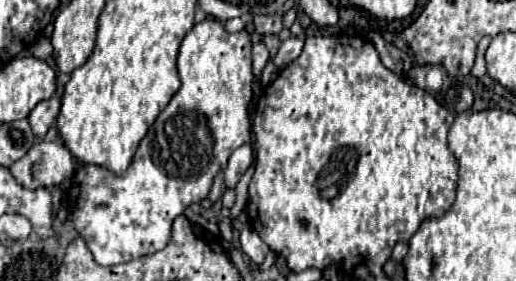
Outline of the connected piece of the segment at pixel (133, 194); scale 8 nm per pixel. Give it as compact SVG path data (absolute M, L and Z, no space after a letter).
M207 17L195 23L185 35L179 49L179 77L181 89L173 95L169 105L155 119L145 139L141 141L127 173L123 177L113 175L99 165L83 165L67 191L67 209L77 233L85 239L89 251L99 265L117 265L133 261L143 255L161 251L171 237L171 225L191 203L199 203L207 197L213 177L225 167L229 155L251 141L251 121L249 121L249 101L253 97L251 81L251 33L247 29L229 33L219 19Z

